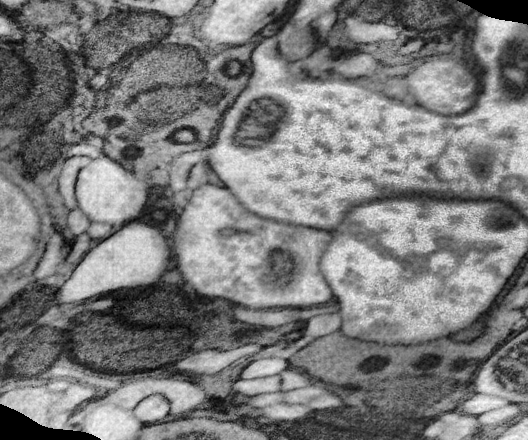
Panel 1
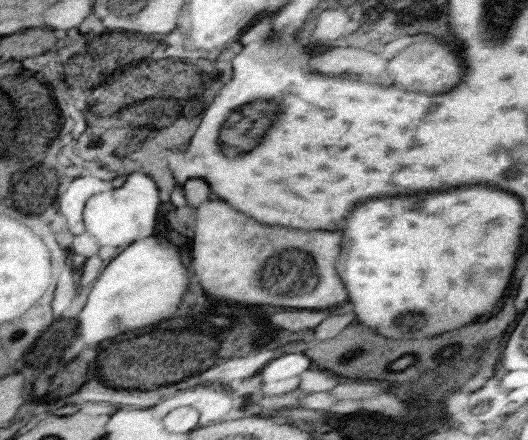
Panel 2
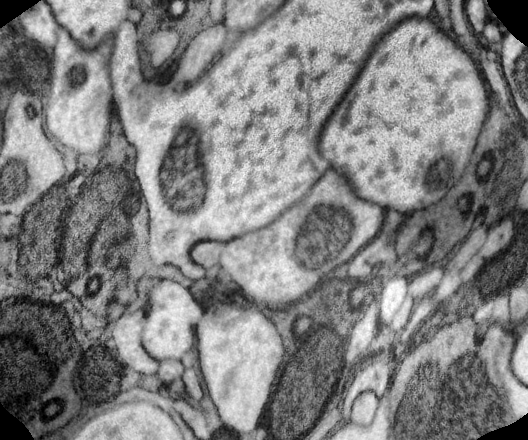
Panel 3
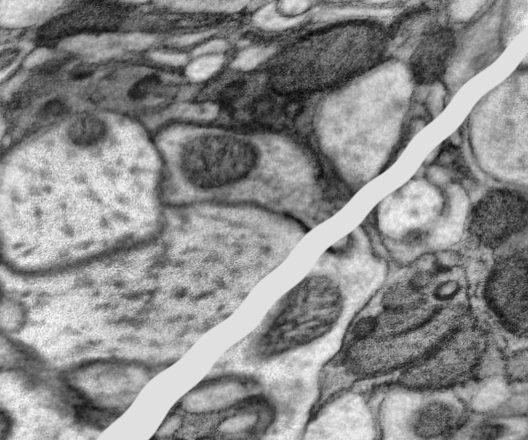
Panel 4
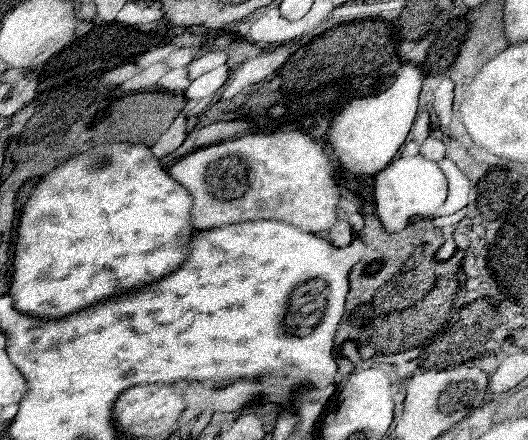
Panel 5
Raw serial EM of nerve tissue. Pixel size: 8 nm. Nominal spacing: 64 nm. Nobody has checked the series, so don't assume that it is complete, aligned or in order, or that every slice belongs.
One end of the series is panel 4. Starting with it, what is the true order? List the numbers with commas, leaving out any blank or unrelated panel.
4, 3, 2, 5, 1

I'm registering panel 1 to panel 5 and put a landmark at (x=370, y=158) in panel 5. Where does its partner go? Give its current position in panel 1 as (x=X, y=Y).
(x=143, y=238)

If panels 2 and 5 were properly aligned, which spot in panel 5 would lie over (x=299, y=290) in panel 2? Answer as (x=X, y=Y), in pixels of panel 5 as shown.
(x=212, y=161)

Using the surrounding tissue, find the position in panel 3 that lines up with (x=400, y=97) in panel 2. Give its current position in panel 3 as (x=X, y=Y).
(x=258, y=37)

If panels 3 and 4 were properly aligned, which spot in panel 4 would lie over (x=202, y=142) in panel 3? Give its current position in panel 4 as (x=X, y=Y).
(x=270, y=327)

